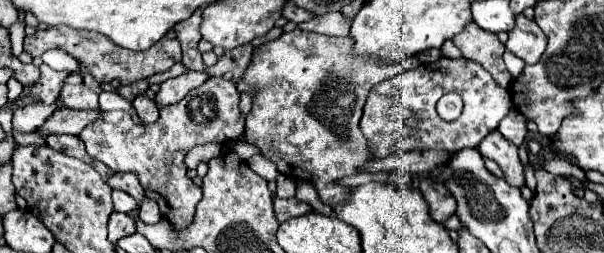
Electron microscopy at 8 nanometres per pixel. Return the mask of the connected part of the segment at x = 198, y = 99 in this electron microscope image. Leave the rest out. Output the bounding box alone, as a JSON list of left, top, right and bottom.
[78,76,244,232]

